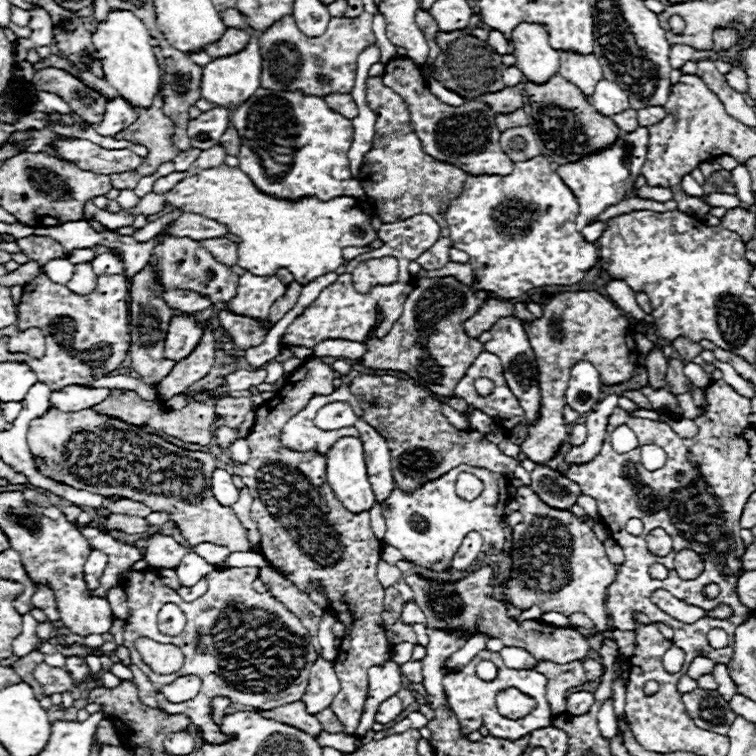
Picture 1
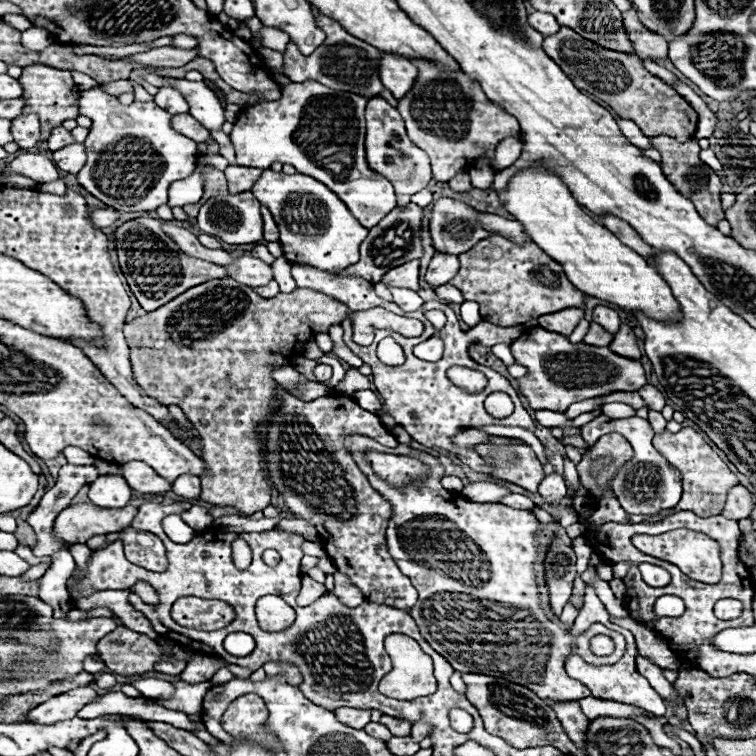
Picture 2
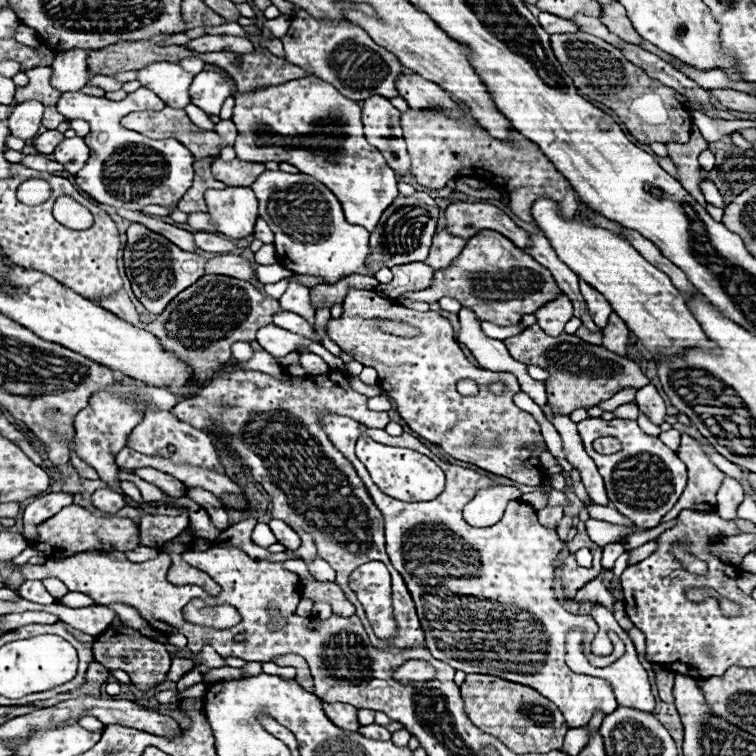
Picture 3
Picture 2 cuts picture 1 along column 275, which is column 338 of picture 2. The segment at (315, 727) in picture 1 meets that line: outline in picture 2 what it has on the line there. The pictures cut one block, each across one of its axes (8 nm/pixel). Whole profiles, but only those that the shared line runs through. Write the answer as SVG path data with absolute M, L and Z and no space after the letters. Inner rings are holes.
M336 708L334 714L338 716L338 720L342 720L342 724L350 724L352 728L362 730L368 722L370 722L370 710L360 710L360 708Z

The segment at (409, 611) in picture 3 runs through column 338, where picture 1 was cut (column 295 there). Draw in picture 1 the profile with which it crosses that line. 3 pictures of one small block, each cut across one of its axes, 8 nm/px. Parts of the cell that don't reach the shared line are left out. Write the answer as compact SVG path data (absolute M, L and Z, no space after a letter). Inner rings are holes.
M322 358L304 360L304 364L288 376L286 386L278 390L272 400L256 408L256 422L246 436L250 460L246 464L232 464L232 470L242 478L254 498L252 520L256 520L262 536L260 552L272 570L288 578L314 602L316 588L320 588L320 608L332 612L346 626L346 652L340 652L334 660L342 688L330 708L342 722L342 732L354 734L368 696L368 670L382 666L392 656L382 624L384 588L376 578L382 540L372 532L368 512L348 512L336 500L330 486L326 486L324 456L318 452L290 452L280 444L280 428L290 416L306 408L314 394L332 394L334 378L336 372L322 362ZM256 490L268 494L256 494Z

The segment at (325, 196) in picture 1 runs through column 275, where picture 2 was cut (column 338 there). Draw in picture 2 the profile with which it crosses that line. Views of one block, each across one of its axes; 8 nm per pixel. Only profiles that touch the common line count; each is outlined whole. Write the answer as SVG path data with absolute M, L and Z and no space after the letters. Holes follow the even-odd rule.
M292 82L290 86L282 88L282 98L274 102L262 102L254 108L246 108L240 112L238 120L234 122L234 130L230 134L232 144L236 148L236 158L240 166L268 170L272 162L292 164L298 172L314 176L322 184L326 184L332 192L336 192L342 202L350 208L352 216L364 226L374 228L390 210L396 208L396 196L392 184L382 180L376 172L366 168L366 152L364 152L364 108L370 98L352 94L352 92L336 92L326 88L318 82Z

